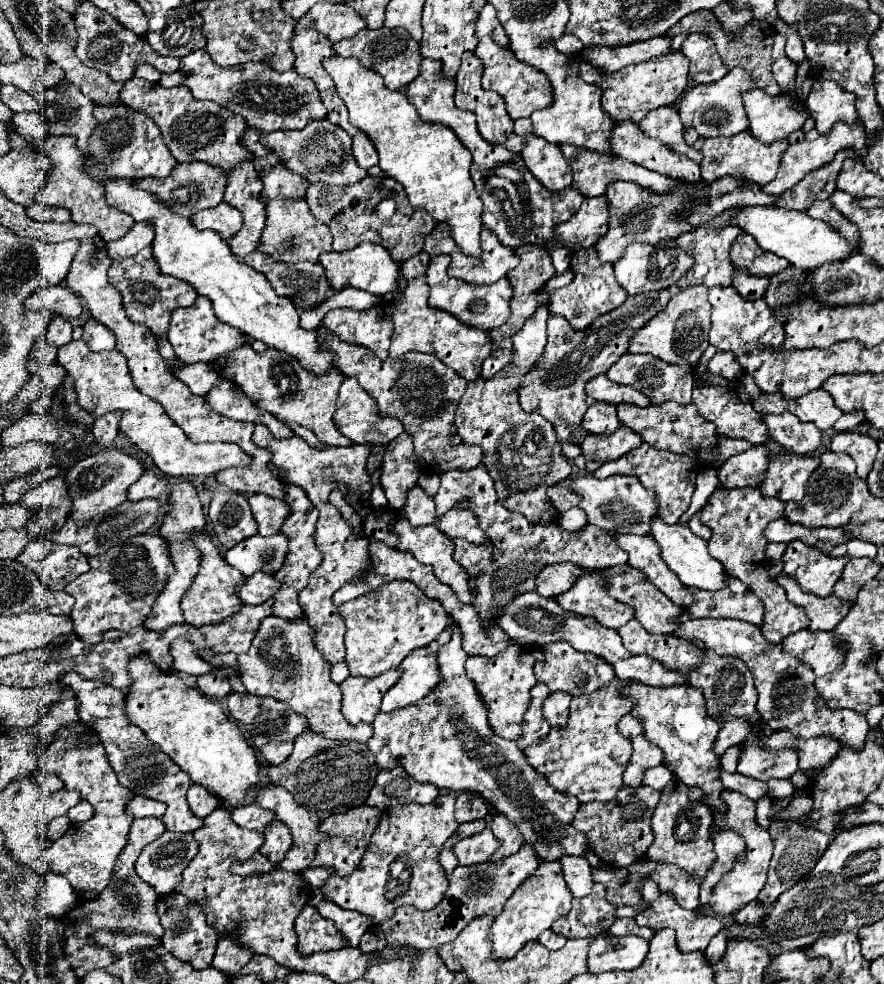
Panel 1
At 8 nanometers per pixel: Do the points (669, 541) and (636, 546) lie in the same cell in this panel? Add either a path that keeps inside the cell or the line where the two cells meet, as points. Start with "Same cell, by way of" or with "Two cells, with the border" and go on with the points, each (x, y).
Two cells, with the border (651, 535), (661, 547), (662, 559), (678, 576), (678, 579), (687, 588), (691, 589)

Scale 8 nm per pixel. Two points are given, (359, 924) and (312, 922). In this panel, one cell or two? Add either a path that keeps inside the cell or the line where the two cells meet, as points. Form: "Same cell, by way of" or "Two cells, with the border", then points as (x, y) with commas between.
Two cells, with the border (316, 907), (318, 913), (324, 919), (333, 921), (336, 927), (344, 934), (347, 946)

